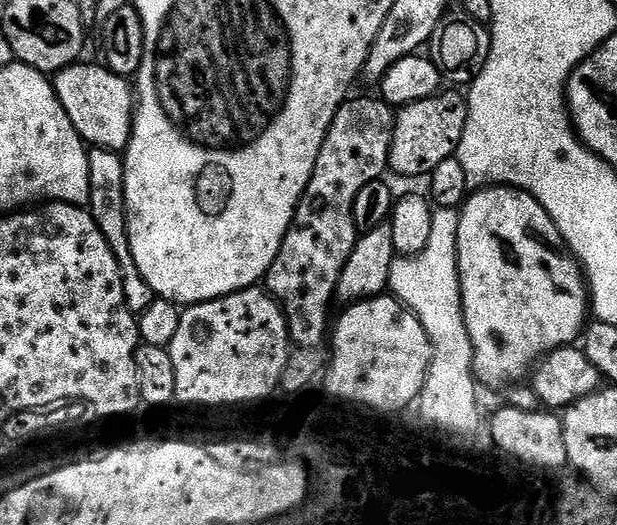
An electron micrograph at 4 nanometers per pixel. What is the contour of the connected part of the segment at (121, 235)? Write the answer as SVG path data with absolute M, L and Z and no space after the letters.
M91 148L88 154L92 191L89 195L88 210L98 229L106 237L110 249L120 266L120 275L124 278L124 304L129 311L139 313L151 305L154 298L144 278L138 273L134 265L134 257L130 253L128 244L128 220L124 213L124 181L122 178L122 159L115 151L103 148Z

